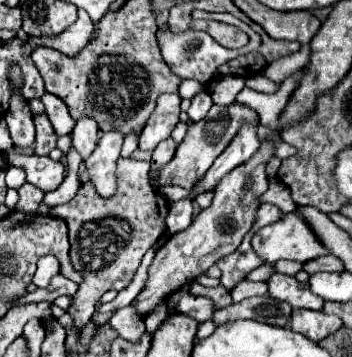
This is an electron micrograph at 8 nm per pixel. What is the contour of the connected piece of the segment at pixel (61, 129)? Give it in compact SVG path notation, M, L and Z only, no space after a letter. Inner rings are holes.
M44 93L40 99L42 99L44 107L46 107L46 115L48 115L54 131L58 135L70 133L72 127L74 127L74 119L72 119L68 107L64 107L64 101L56 99L56 95L52 95L52 93Z

